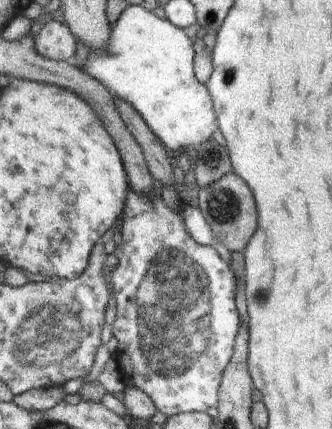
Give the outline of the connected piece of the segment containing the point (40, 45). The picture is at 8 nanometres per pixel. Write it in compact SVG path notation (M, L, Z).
M56 20L46 22L38 36L34 37L34 46L38 54L55 61L73 62L77 40L65 23Z

